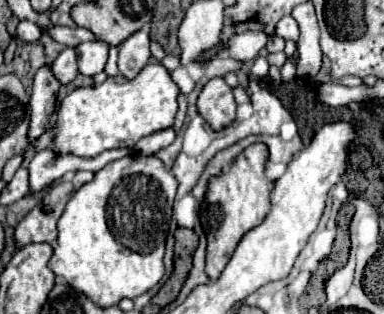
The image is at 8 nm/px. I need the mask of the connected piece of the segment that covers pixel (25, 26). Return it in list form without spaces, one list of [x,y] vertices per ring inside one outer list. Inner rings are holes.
[[[21,21],[17,27],[17,37],[23,41],[37,41],[41,37],[41,29],[31,21]]]

